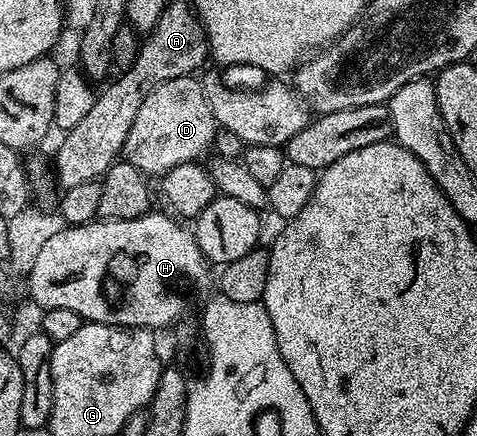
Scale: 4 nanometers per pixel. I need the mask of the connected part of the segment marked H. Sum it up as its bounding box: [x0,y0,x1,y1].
[26,210,210,330]

